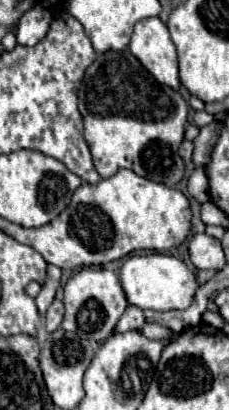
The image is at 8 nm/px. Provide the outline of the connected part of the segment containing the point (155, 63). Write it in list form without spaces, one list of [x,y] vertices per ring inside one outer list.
[[[159,17],[143,19],[135,25],[129,49],[159,83],[179,91],[177,49],[169,37],[167,25]]]

